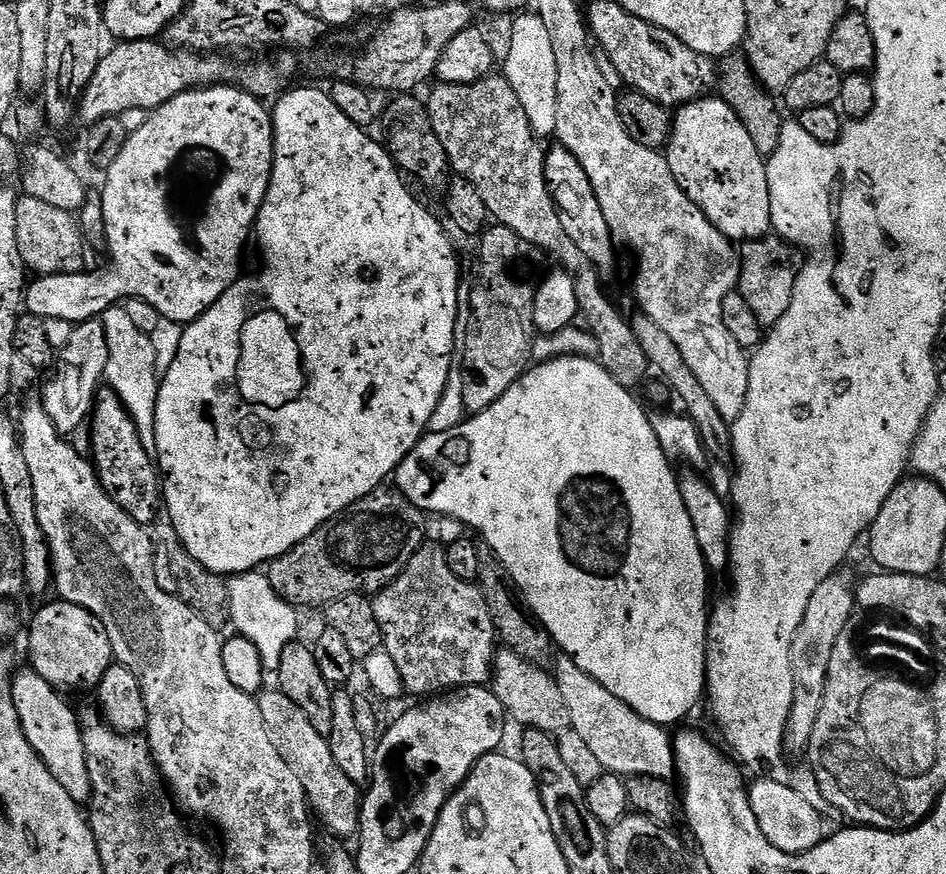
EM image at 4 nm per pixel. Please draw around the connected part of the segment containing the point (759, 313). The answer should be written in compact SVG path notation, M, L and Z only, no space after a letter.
M775 234L762 240L749 240L745 248L748 249L745 252L743 249L740 256L738 291L746 302L746 306L754 310L754 318L758 318L762 326L771 326L784 317L786 310L790 310L798 275L797 253L788 241L781 240Z

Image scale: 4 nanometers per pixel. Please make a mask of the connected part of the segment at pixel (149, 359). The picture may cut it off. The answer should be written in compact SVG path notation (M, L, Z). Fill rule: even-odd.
M113 306L103 313L102 323L109 340L109 365L106 366L106 384L126 406L136 424L142 442L149 450L156 447L154 422L156 403L160 394L161 377L158 371L157 350L152 337L138 330L124 306Z

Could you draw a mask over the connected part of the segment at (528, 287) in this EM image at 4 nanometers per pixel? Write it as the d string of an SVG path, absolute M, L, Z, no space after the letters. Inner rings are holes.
M501 224L489 227L478 243L480 272L472 292L472 317L462 328L464 406L472 414L494 406L510 386L520 381L533 363L532 352L534 356L534 345L538 340L534 322L537 285L534 280L532 284L532 244Z

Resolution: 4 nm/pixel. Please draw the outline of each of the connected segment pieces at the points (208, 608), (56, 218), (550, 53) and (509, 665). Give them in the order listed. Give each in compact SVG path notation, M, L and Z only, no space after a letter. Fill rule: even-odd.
M165 526L160 533L155 533L154 540L156 549L154 570L158 582L166 590L166 594L170 594L170 598L178 598L178 602L182 602L199 612L214 631L223 633L224 627L227 629L232 622L230 594L228 593L229 581L225 577L216 576L210 570L206 570L206 566L202 566L202 562L195 560L184 549L180 535L171 527Z
M24 194L16 204L18 218L18 250L24 259L25 269L41 272L44 278L64 278L69 274L84 274L88 268L88 244L84 241L84 232L76 225L77 217L66 210L58 210L58 206L50 206L50 202L42 202L38 198Z
M520 14L515 17L512 24L512 37L508 40L508 57L503 57L502 75L510 82L514 94L518 94L518 102L522 102L522 110L526 110L526 116L530 118L530 126L537 137L555 137L558 126L558 78L555 76L558 70L558 62L554 58L554 42L550 42L550 34L546 30L546 22L535 14Z
M497 651L494 657L494 694L505 713L518 723L528 724L524 726L537 732L559 734L569 727L568 711L555 679L546 673L543 667L536 667L512 651Z

